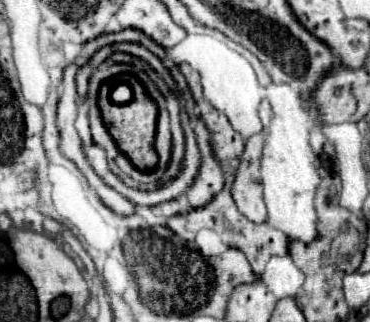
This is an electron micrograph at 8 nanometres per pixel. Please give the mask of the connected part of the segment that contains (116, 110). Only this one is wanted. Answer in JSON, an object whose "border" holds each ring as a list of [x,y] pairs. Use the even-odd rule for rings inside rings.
{"border":[[[121,74],[121,76],[113,76],[109,78],[101,90],[99,90],[99,110],[103,116],[103,122],[109,130],[109,134],[113,136],[117,148],[143,172],[153,170],[153,166],[157,164],[157,152],[153,148],[153,140],[155,140],[155,124],[157,124],[157,104],[151,100],[151,96],[147,94],[147,90],[143,88],[143,84],[137,80],[137,76],[133,74]],[[119,82],[127,82],[133,88],[133,100],[129,104],[117,106],[111,104],[109,100],[109,90],[119,84]]]}

